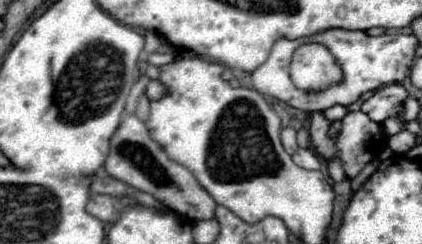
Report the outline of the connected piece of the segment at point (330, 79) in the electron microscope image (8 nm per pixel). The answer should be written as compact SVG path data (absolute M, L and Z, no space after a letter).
M309 43L295 51L291 79L295 87L301 87L303 91L319 91L321 87L329 87L329 83L337 83L337 79L341 79L341 69L333 63L333 55L329 55L325 47Z

